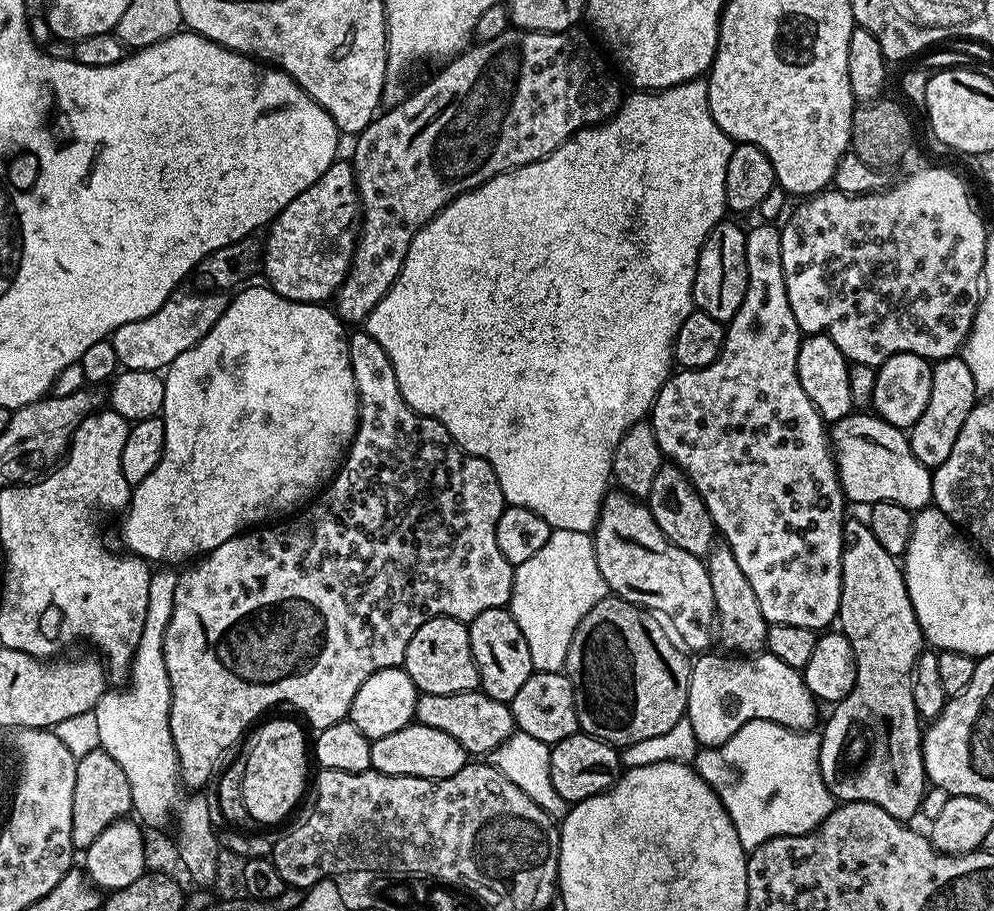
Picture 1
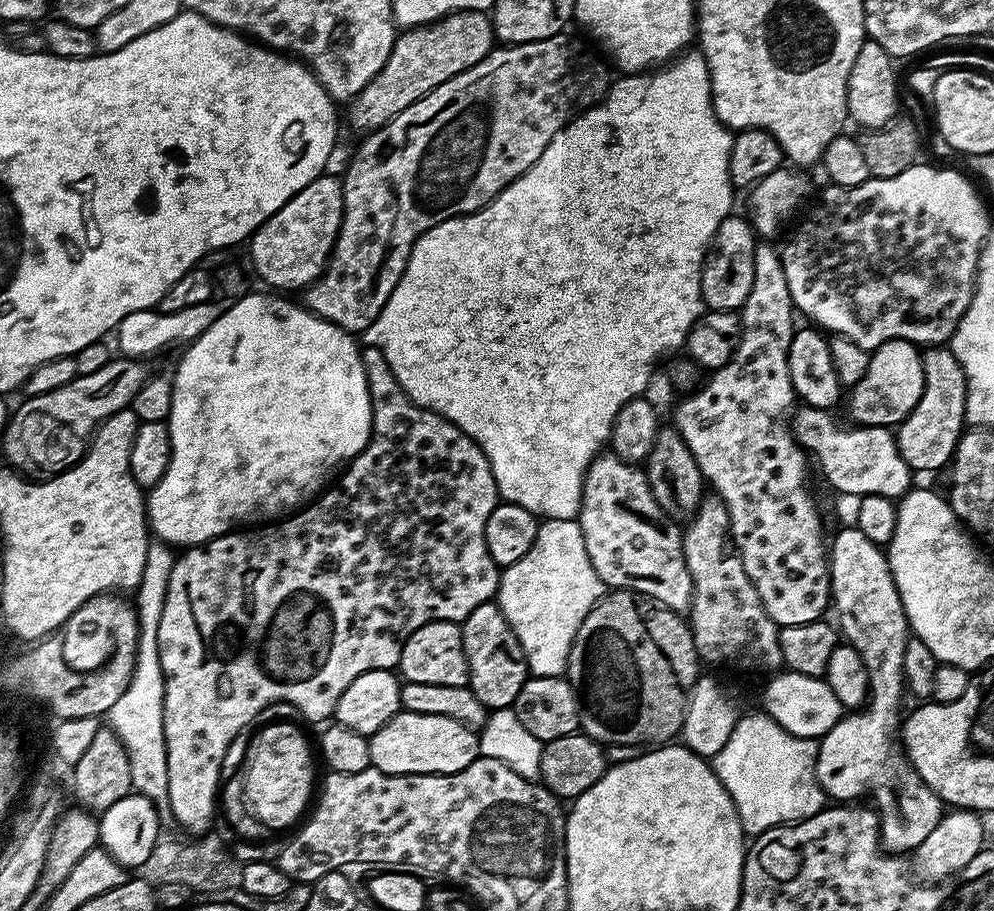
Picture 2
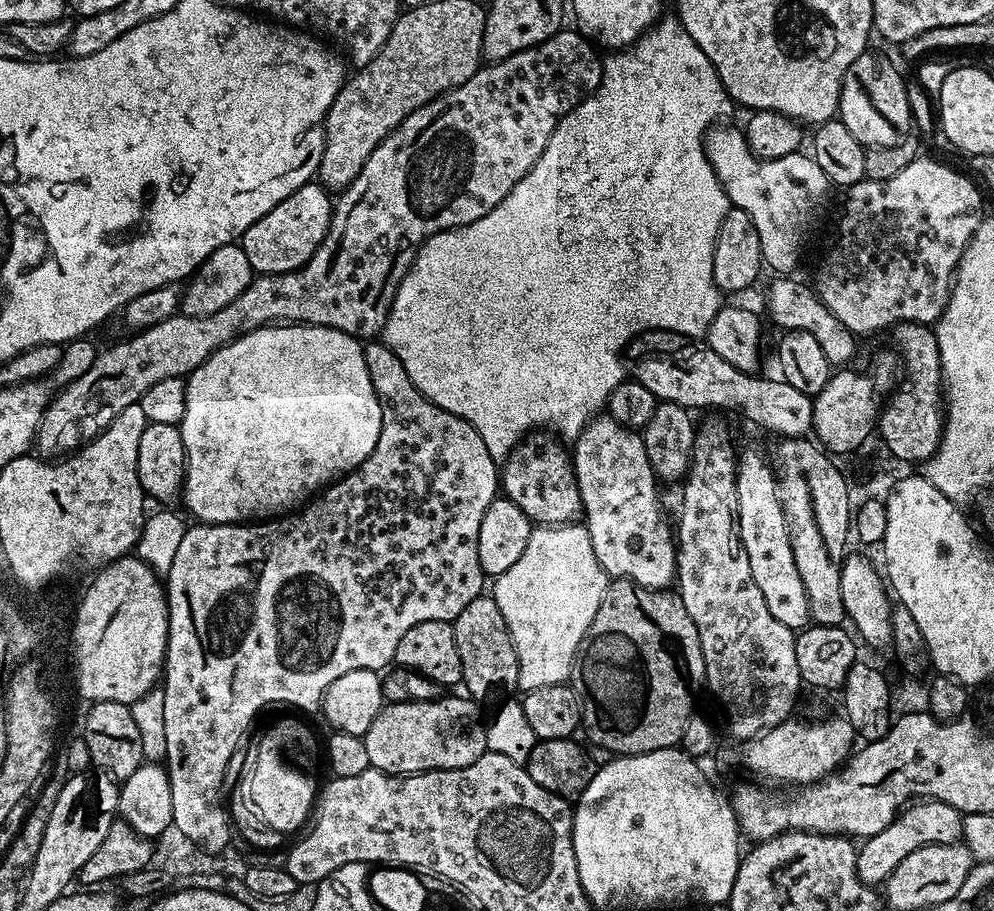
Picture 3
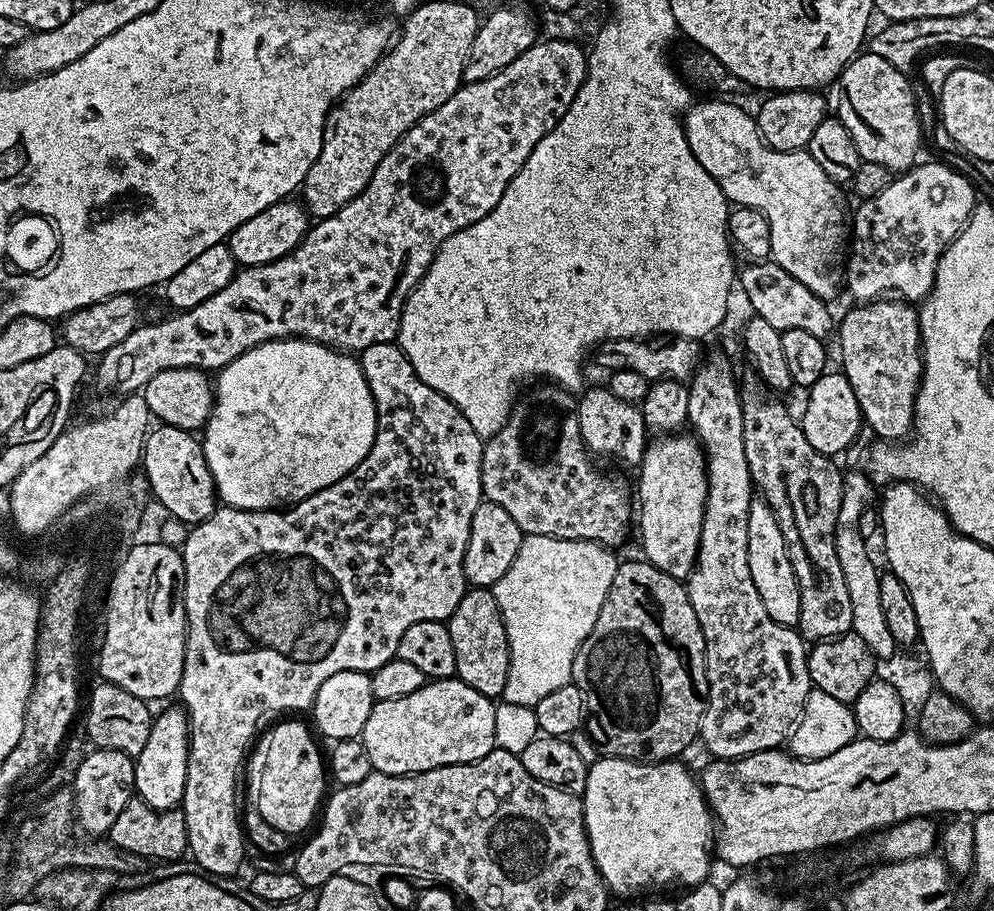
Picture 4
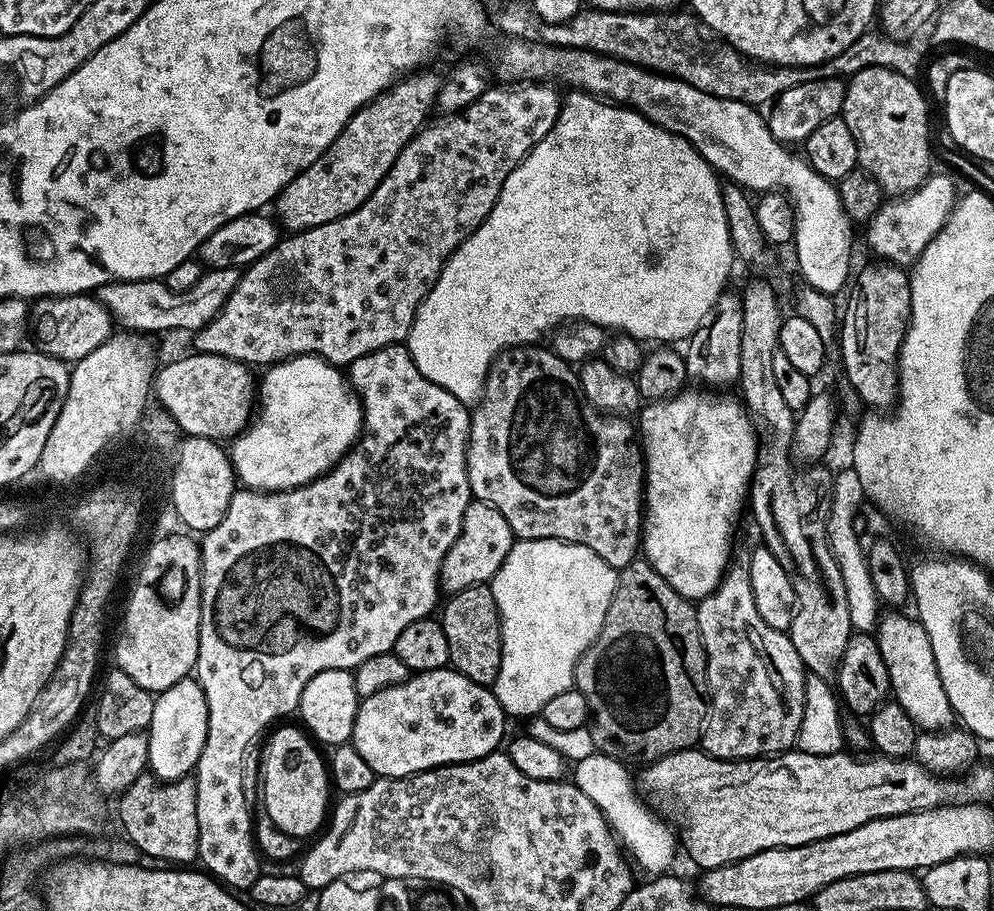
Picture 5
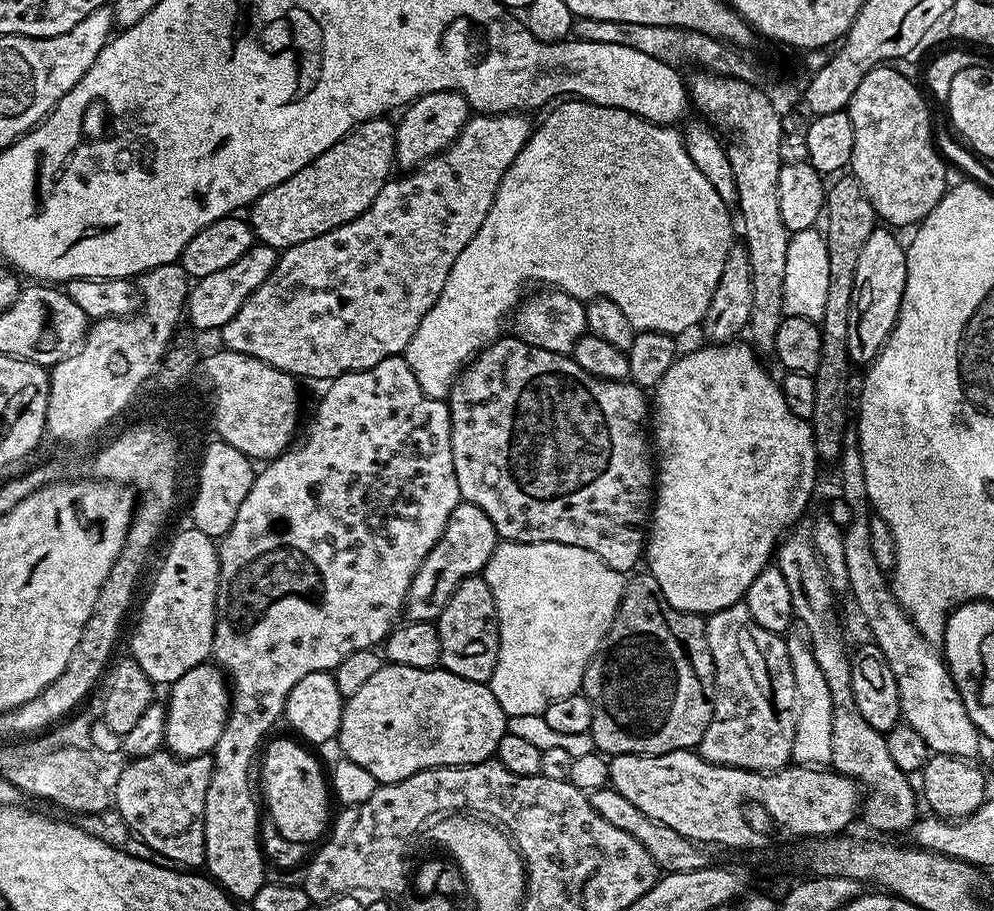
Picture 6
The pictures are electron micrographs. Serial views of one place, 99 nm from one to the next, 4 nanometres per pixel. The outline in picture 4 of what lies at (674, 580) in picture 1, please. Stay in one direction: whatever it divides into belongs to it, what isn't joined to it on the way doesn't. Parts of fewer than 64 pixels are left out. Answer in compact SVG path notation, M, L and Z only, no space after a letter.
M600 386L586 389L584 397L581 400L579 397L575 409L584 446L593 457L613 456L614 459L625 460L632 466L639 465L644 459L646 429L644 416L637 405L622 402L622 398L617 398L607 386Z

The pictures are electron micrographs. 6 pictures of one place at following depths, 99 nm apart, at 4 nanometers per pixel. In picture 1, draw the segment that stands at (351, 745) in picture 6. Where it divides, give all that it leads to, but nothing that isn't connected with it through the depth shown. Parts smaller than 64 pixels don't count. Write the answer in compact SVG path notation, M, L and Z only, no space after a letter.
M415 722L394 734L386 734L386 738L372 741L372 768L391 776L417 776L438 781L450 778L450 774L458 774L469 760L469 753L461 744L454 742L450 734L442 734L442 730L434 730L434 726Z

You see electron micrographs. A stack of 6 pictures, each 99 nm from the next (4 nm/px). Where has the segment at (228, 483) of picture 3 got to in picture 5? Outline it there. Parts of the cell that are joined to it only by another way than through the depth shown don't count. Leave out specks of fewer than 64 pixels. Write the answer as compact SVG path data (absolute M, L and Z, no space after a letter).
M291 356L289 360L282 360L271 365L265 372L268 373L262 378L259 377L258 380L258 407L255 409L254 419L239 436L231 441L230 459L237 481L245 489L253 492L285 492L308 484L319 476L325 476L355 446L364 427L364 412L360 408L360 398L352 391L352 385L348 383L345 373L337 365L326 363L320 356Z

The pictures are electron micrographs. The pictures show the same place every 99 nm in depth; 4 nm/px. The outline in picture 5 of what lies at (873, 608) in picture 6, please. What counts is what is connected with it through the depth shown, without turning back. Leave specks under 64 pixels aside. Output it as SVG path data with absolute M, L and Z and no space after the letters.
M892 610L879 617L878 627L874 635L878 642L878 650L882 650L882 662L886 662L886 670L892 683L891 695L895 703L910 714L920 730L943 730L953 723L954 713L950 706L950 698L946 698L946 689L942 686L942 678L938 678L938 662L934 662L934 650L930 646L930 638L920 625L919 619L911 615L903 616L900 610Z

